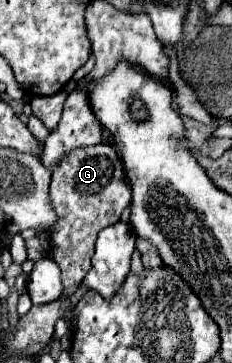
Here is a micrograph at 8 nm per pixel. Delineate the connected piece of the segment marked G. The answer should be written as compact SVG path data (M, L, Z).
M109 143L75 149L51 175L51 203L59 213L59 225L51 233L57 243L53 259L61 267L63 285L79 285L91 269L97 233L119 221L123 209L131 203L131 189L125 183L123 161Z

